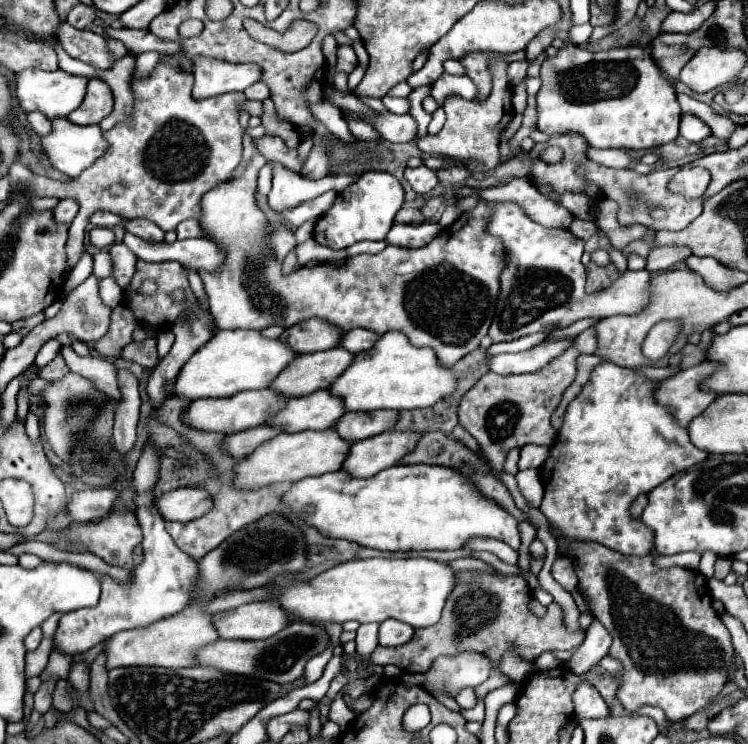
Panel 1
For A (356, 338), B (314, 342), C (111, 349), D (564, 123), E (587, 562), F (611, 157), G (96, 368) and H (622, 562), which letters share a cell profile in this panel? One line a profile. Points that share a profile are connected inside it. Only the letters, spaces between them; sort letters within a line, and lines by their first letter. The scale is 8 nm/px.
A
B
C
D
E H
F
G

